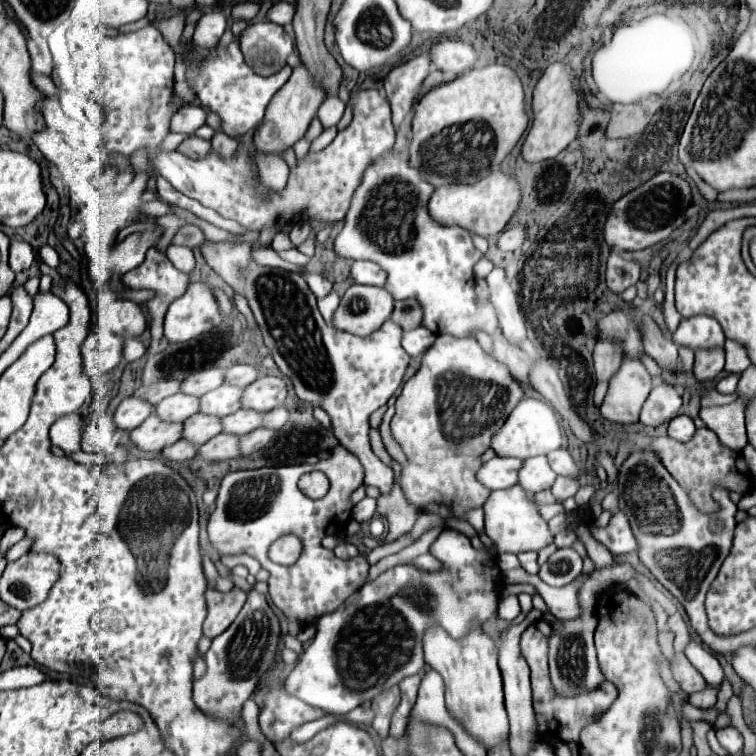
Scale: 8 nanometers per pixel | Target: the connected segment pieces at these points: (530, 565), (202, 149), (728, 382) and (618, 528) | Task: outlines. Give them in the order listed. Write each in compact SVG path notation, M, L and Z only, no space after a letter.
M536 551L518 553L518 559L520 559L522 567L524 567L528 573L538 573L538 563L536 563L536 557L538 557L538 553L536 553Z
M192 135L192 137L186 139L184 143L180 143L178 149L180 149L184 155L188 155L190 159L200 159L200 157L204 157L204 155L210 153L212 143L210 143L208 139L200 139L200 137Z
M726 375L726 377L722 377L718 381L718 385L716 385L716 391L718 393L734 393L738 379L740 379L740 375Z
M618 511L610 519L608 527L596 529L594 525L590 525L590 531L592 531L594 539L604 543L610 549L610 553L614 553L614 555L622 555L622 553L630 553L630 551L638 549L638 543L636 543L636 537L632 535L628 517L622 511Z

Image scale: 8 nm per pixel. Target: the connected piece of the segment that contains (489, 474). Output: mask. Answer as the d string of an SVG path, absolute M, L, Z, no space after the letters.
M494 457L482 465L482 469L478 471L478 479L490 489L508 489L516 485L520 463L524 461L512 457Z

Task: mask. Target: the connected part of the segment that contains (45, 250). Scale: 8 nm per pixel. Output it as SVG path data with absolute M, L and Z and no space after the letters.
M44 245L44 247L40 249L40 257L42 257L42 261L44 261L48 267L52 267L52 269L58 267L58 253L56 253L52 247Z

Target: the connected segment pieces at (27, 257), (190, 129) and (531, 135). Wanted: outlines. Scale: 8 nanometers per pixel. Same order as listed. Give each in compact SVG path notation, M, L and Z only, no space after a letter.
M12 241L10 243L10 269L14 273L20 273L20 271L26 271L34 261L34 253L32 253L32 247L24 241Z
M184 105L178 113L174 113L170 131L174 133L194 133L198 127L206 123L206 111L196 105Z
M564 61L552 63L546 69L548 73L558 73L562 71L560 79L556 77L542 77L534 89L534 121L532 121L532 129L528 131L524 145L522 145L522 155L526 161L544 161L544 159L552 159L558 153L562 153L576 137L578 137L578 129L582 123L582 111L578 107L580 101L580 87L578 87L578 75L566 67Z

